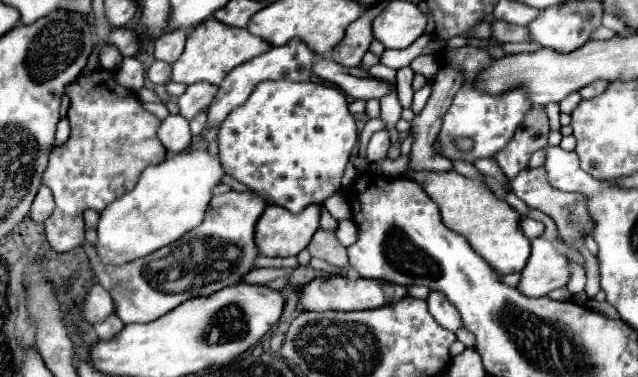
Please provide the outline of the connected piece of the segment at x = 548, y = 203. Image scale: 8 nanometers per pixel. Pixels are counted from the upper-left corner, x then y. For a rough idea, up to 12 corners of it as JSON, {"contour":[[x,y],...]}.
{"contour":[[545,169],[509,181],[573,251],[593,233],[585,195],[553,189]]}

